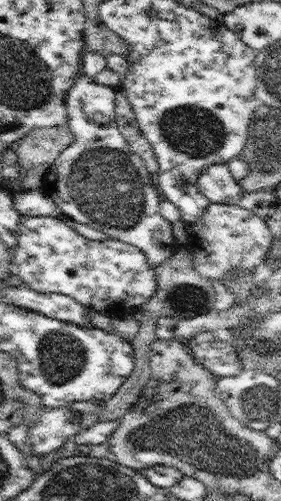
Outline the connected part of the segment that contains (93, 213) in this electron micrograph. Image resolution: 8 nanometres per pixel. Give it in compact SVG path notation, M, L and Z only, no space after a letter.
M82 73L74 81L67 94L67 126L74 133L75 141L60 153L42 178L40 190L50 196L57 208L68 218L95 230L103 231L112 239L118 239L142 250L153 268L171 258L180 248L172 226L159 212L162 195L158 192L155 175L148 172L141 156L130 150L130 145L117 127L115 96L117 88L98 84L94 78Z

